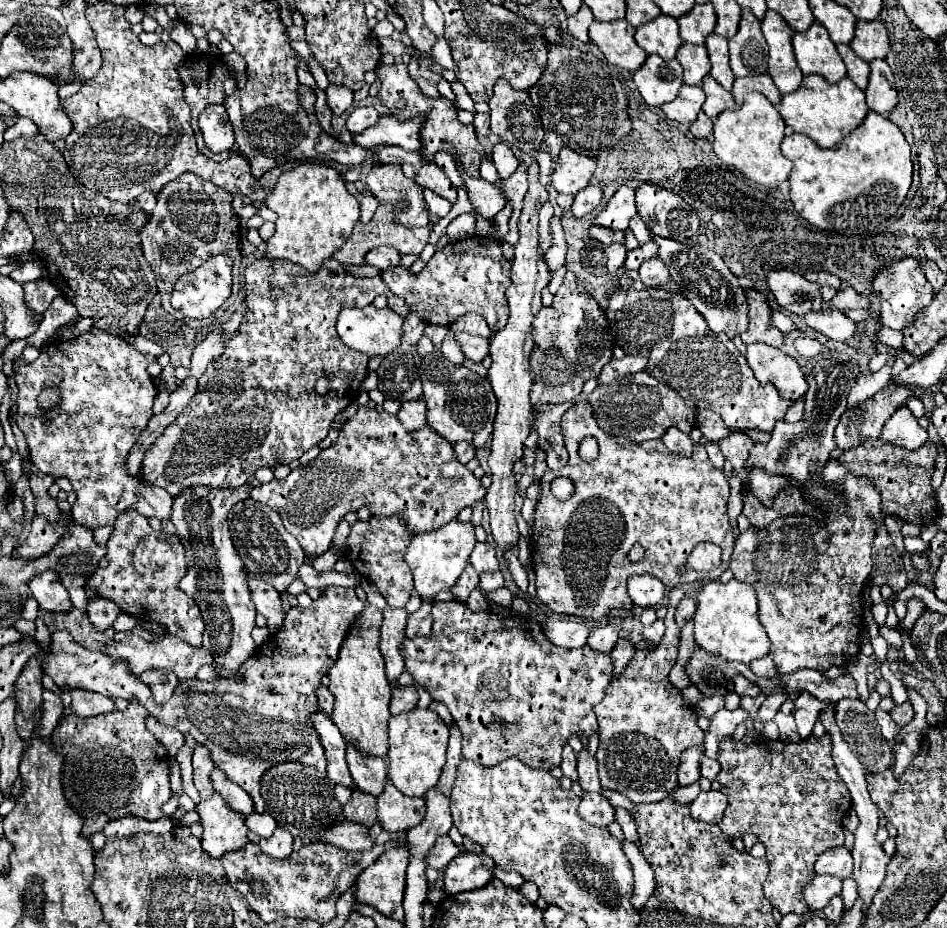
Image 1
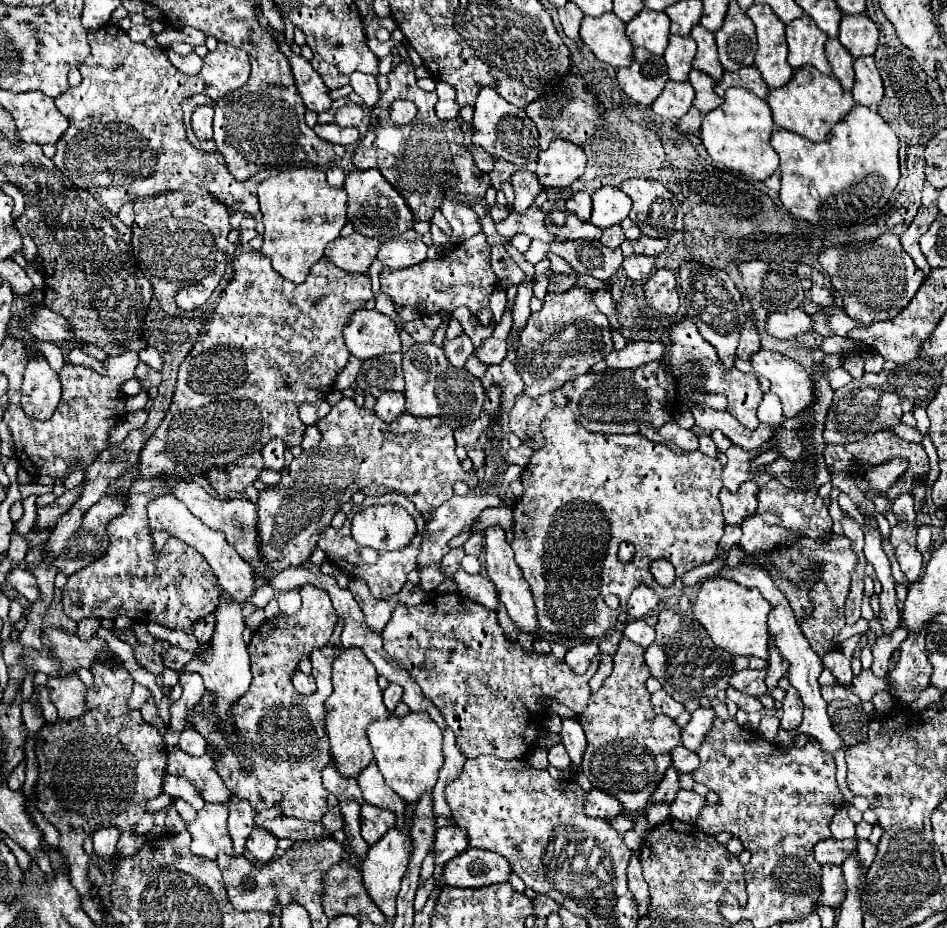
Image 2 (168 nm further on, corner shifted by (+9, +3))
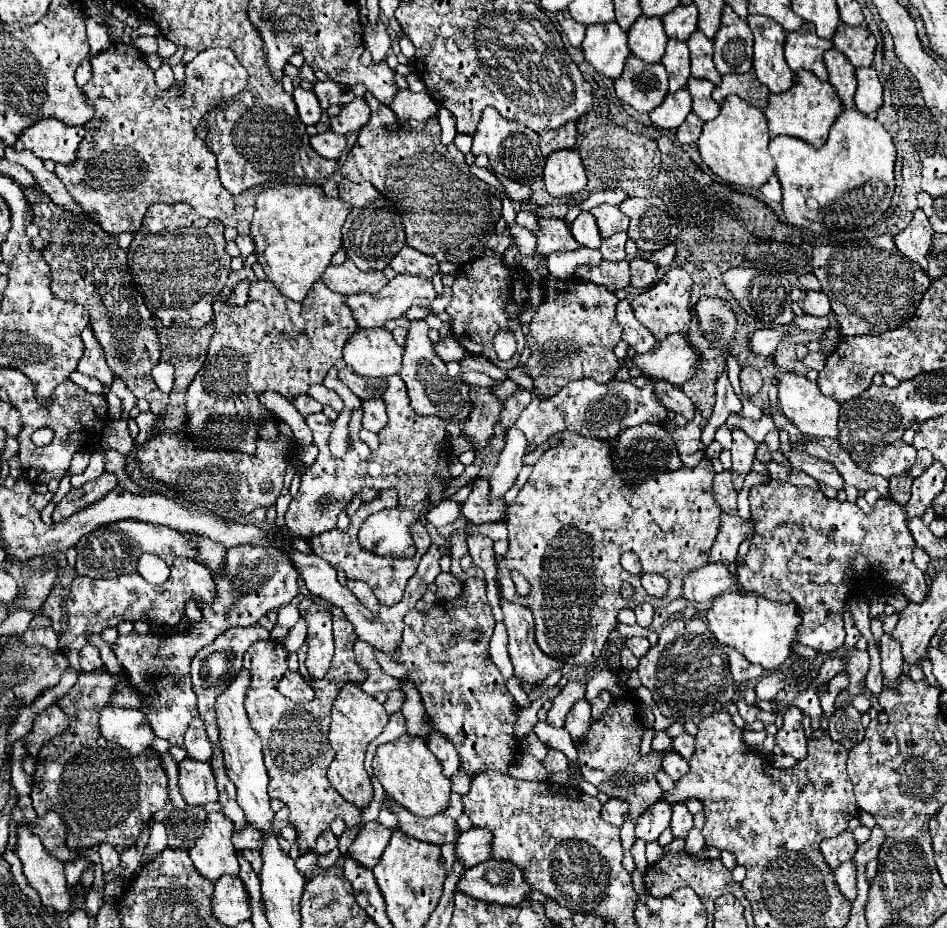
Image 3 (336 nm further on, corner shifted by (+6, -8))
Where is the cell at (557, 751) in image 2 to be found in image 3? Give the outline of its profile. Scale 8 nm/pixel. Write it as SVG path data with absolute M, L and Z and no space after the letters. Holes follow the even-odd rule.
M549 749L549 751L547 751L547 757L543 759L543 767L545 767L549 773L567 771L567 769L569 769L569 761L567 761L567 757L565 757L561 751Z

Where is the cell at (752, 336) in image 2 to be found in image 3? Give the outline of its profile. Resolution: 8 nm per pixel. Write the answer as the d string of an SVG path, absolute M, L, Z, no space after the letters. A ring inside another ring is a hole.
M743 367L739 379L741 379L741 393L743 393L743 397L755 395L761 389L761 385L763 385L759 371L751 369L751 367Z

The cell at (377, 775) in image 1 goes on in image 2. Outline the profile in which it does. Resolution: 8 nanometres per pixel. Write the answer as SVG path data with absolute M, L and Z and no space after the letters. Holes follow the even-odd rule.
M376 764L366 766L360 774L358 774L358 784L362 788L362 796L368 804L380 806L380 808L388 808L392 812L396 812L398 816L398 826L404 826L404 800L394 796L394 792L390 792L390 788L386 786L386 782L382 780L382 774L378 772Z

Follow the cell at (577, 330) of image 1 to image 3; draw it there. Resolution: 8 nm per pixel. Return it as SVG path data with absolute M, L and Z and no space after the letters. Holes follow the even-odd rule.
M523 257L521 267L535 269L541 275L541 281L547 281L547 285L543 285L545 299L529 323L535 347L523 365L523 371L533 379L537 391L545 397L553 397L561 387L577 379L591 377L597 383L611 381L621 369L621 361L613 353L623 335L623 327L615 319L617 295L583 279L563 281L553 277L545 257L539 261L537 257Z

